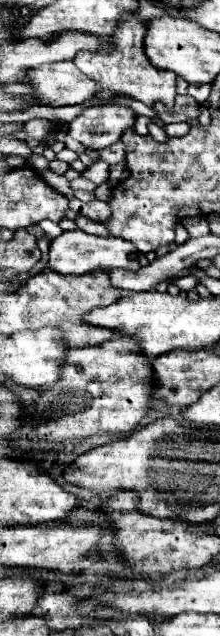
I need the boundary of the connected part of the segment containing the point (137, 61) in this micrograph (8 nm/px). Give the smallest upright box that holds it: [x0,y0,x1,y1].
[75,16,175,110]

